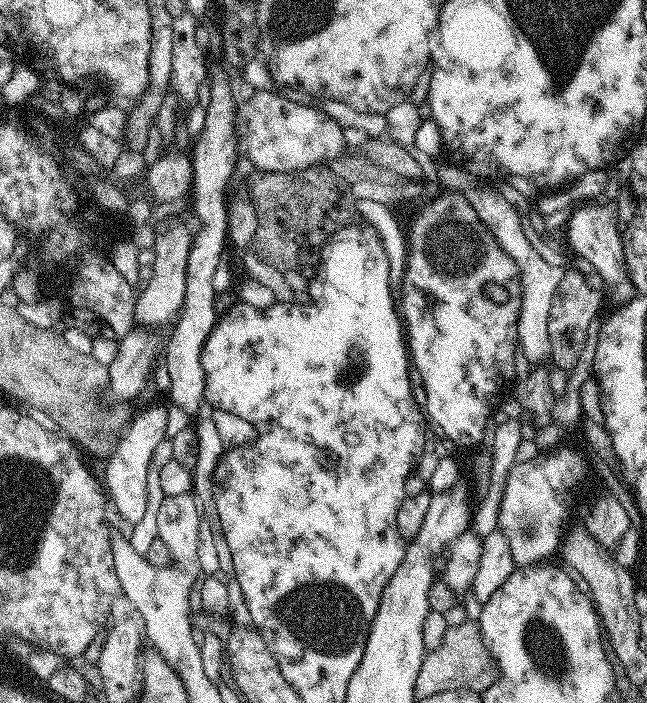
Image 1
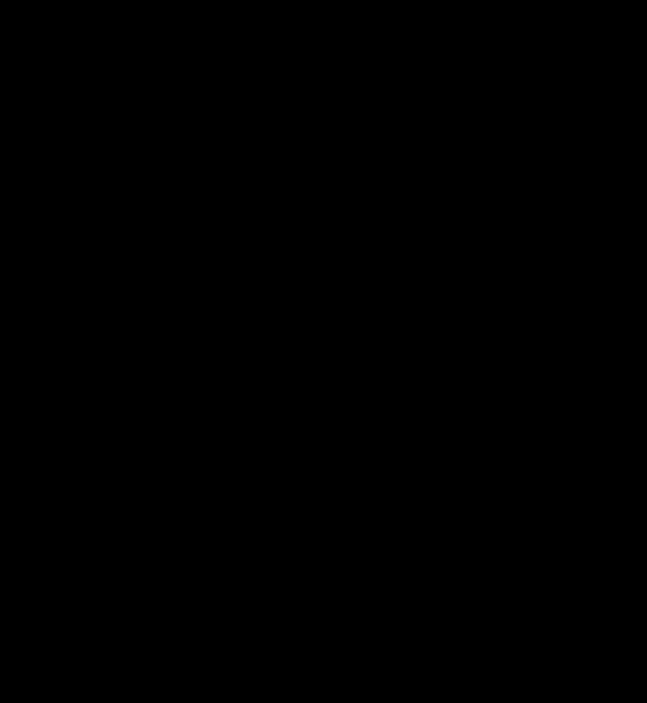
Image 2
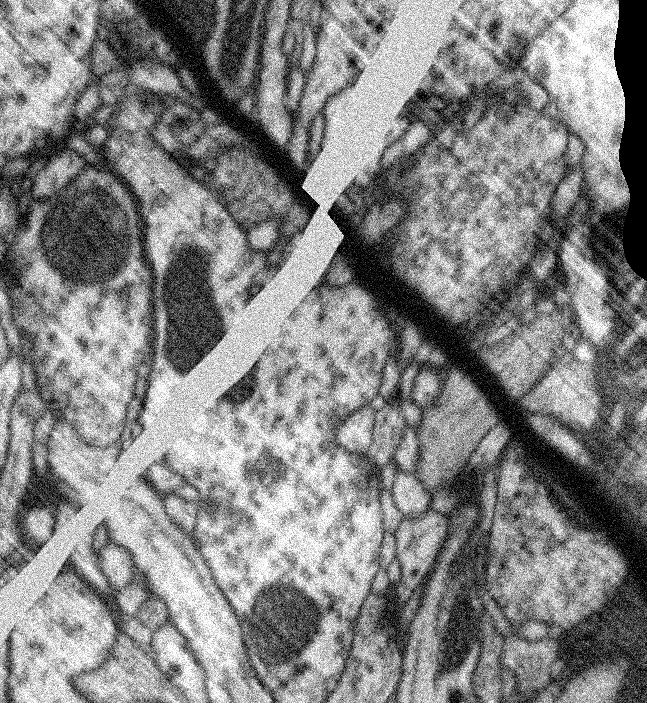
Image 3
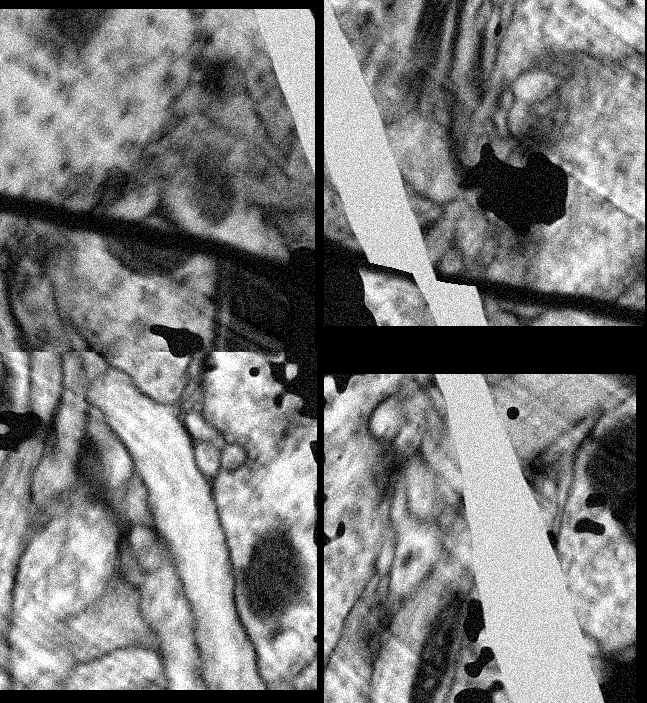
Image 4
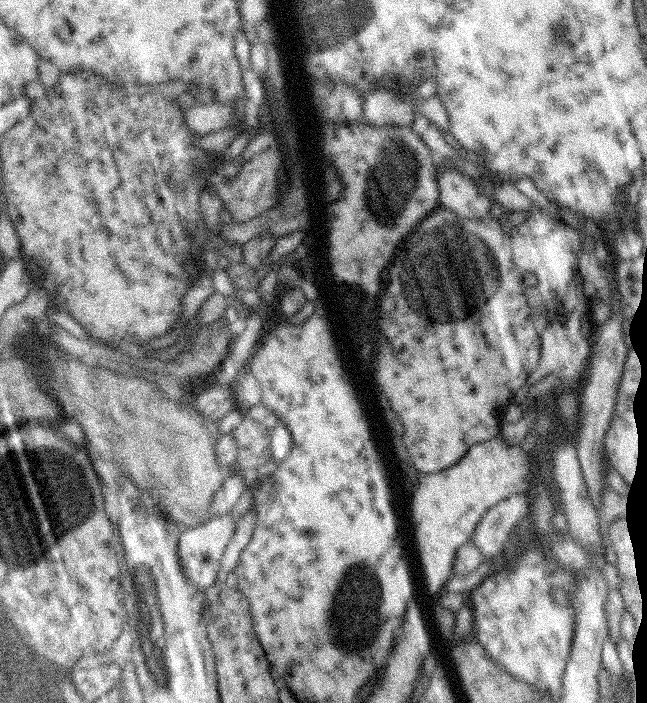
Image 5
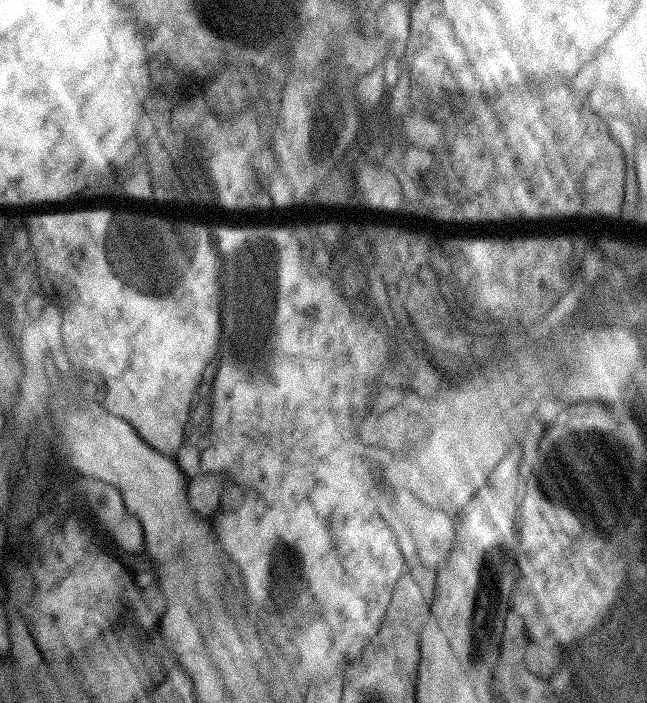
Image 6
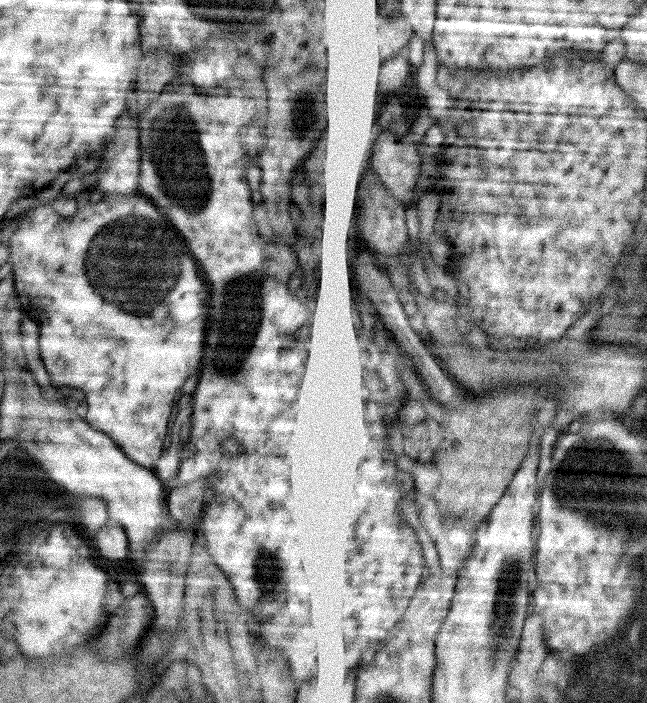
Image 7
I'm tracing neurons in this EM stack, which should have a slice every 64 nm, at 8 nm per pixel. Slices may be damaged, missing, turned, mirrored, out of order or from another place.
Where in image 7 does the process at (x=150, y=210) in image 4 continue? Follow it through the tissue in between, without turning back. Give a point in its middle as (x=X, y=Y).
(x=120, y=169)

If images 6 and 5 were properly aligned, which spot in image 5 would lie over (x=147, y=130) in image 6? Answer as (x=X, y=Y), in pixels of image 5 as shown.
(x=442, y=117)

